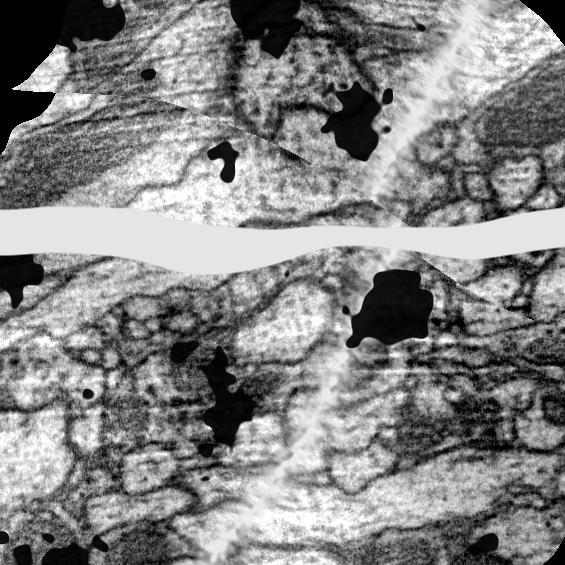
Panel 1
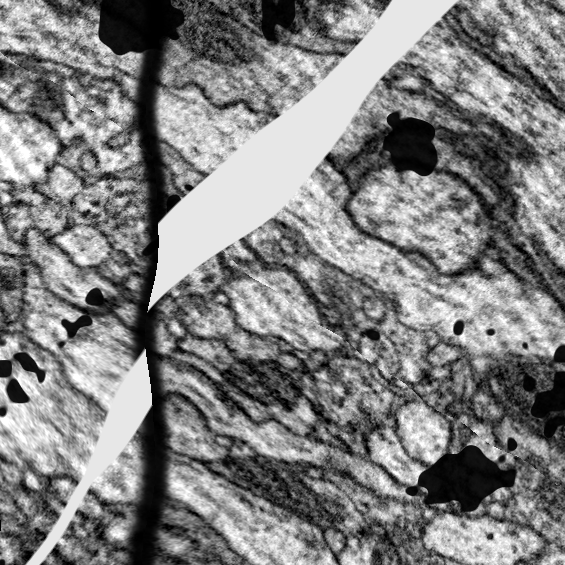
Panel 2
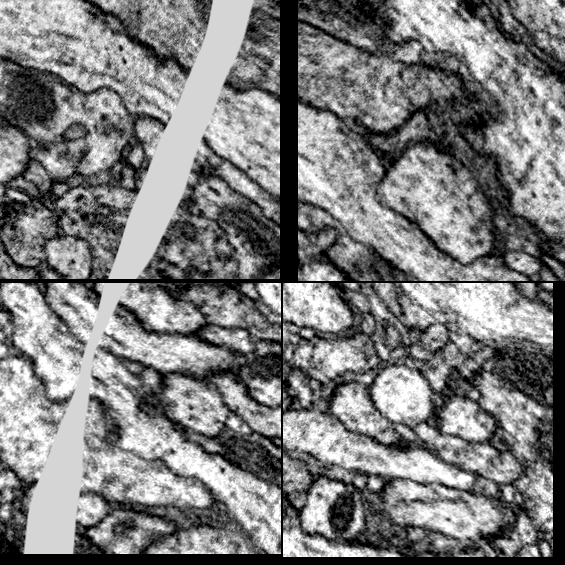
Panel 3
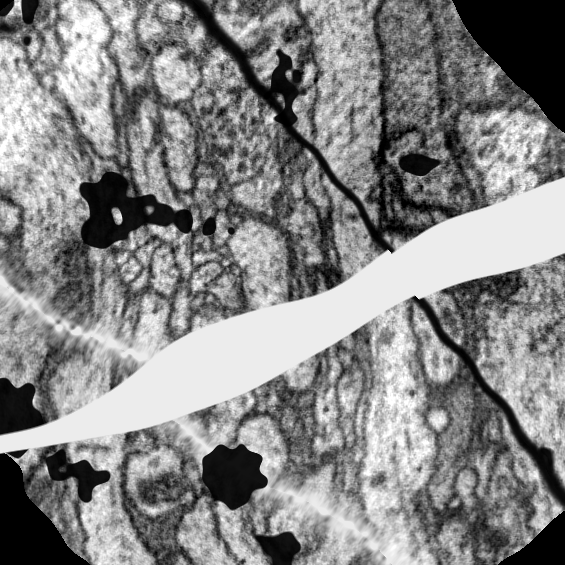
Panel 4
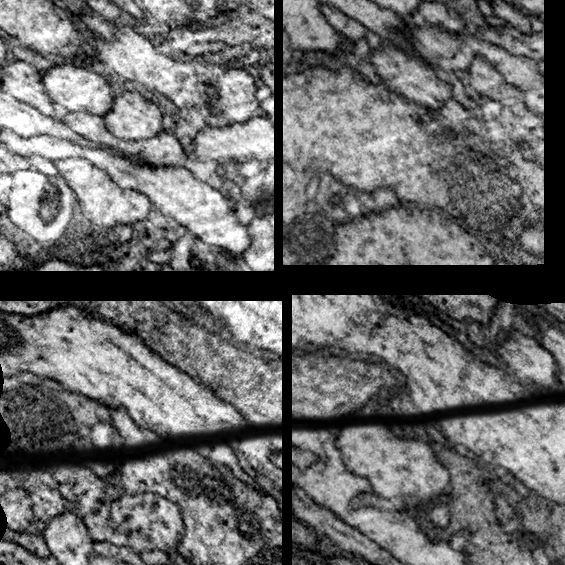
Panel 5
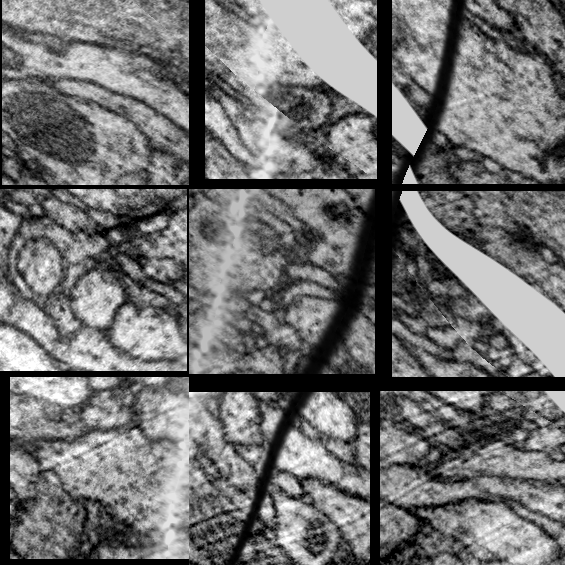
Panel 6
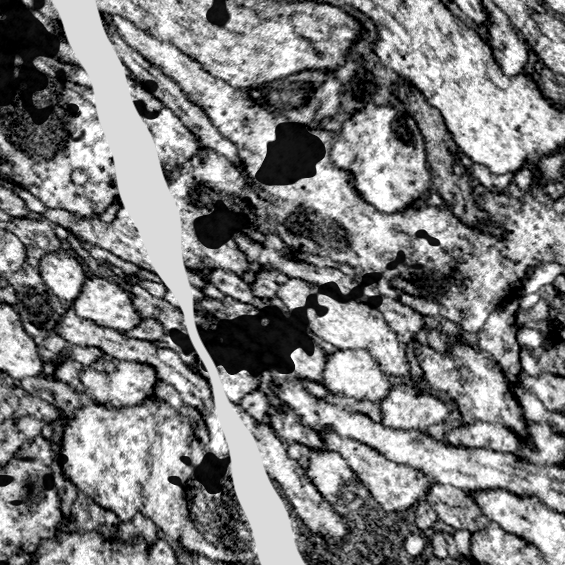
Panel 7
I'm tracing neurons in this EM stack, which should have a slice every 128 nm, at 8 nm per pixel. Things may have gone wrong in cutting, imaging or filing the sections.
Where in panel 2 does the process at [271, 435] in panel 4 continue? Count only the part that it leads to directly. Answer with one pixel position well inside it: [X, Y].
[427, 436]

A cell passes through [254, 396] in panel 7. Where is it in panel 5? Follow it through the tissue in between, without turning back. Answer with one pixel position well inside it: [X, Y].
[491, 110]

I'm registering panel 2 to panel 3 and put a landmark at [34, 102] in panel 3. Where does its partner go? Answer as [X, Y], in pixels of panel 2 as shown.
[55, 102]

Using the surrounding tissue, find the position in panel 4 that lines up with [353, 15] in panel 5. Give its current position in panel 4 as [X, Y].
[128, 127]

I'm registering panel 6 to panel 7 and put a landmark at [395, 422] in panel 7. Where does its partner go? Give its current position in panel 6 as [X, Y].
[353, 460]

